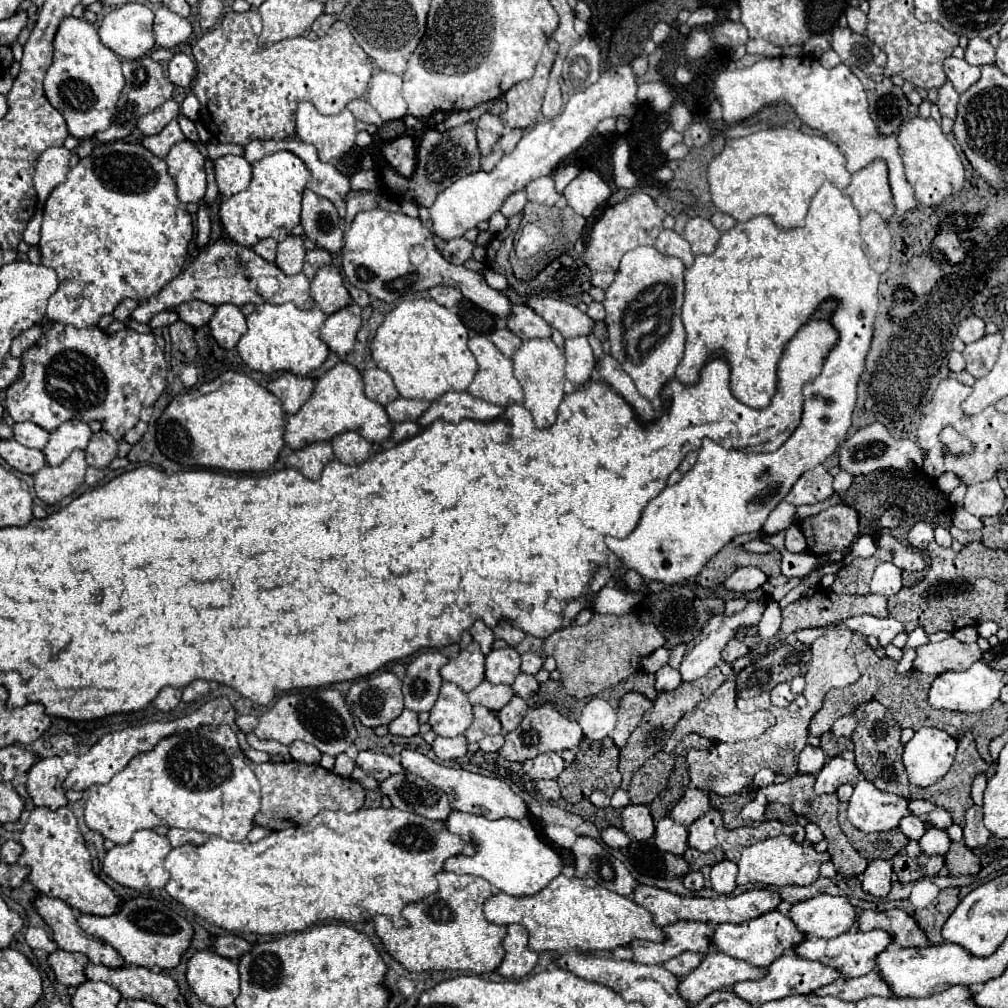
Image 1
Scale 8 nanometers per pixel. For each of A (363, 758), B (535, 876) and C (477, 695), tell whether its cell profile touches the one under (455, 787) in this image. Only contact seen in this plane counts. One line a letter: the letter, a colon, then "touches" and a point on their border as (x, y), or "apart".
A: touches (401, 764)
B: touches (486, 816)
C: apart

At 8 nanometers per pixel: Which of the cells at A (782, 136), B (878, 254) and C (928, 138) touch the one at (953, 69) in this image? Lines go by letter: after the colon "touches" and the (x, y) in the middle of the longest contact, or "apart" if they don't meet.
A: apart
B: apart
C: apart

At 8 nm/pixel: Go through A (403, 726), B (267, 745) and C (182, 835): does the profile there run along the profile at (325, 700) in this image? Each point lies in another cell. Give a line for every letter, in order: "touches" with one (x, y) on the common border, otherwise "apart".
A: apart
B: touches (270, 738)
C: apart

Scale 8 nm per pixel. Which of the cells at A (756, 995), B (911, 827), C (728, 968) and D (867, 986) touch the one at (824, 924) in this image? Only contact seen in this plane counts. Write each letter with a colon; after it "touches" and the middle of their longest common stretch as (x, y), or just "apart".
A: apart
B: apart
C: apart
D: apart

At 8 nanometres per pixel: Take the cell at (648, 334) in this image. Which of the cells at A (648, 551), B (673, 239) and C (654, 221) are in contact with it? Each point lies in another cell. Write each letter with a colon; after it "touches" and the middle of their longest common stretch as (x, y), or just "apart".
A: touches (682, 322)
B: touches (669, 255)
C: touches (630, 250)

